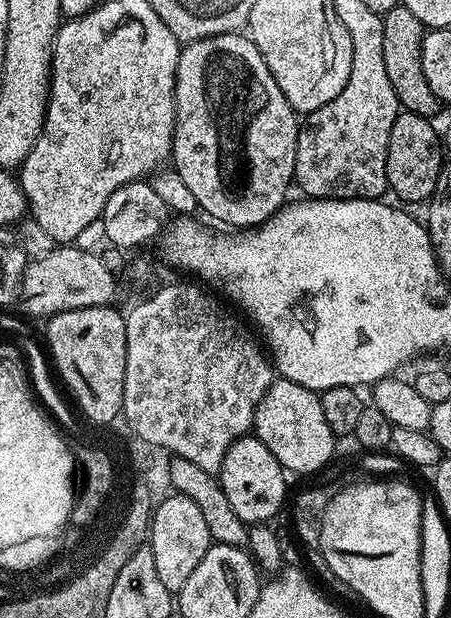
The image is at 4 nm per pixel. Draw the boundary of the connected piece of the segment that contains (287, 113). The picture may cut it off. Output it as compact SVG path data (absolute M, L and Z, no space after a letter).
M246 32L217 33L186 42L180 48L175 76L175 130L169 157L175 160L175 173L193 191L196 206L203 208L212 222L227 227L257 227L283 208L288 200L287 188L292 188L295 180L300 128L295 109L281 95L277 79L265 67L261 51L257 51Z

